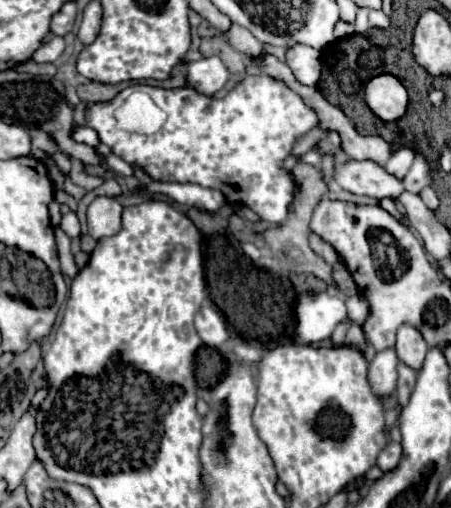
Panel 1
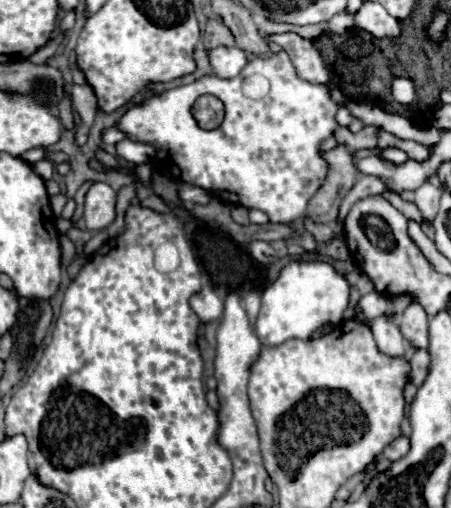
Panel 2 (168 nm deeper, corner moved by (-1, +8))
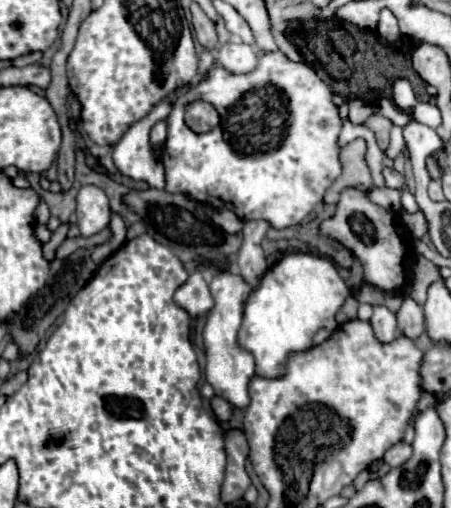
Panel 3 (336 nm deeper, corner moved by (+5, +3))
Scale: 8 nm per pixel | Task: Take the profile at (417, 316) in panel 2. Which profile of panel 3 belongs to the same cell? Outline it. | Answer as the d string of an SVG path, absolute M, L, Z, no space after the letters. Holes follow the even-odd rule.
M404 298L398 310L398 330L410 338L418 338L424 332L424 310L412 298Z

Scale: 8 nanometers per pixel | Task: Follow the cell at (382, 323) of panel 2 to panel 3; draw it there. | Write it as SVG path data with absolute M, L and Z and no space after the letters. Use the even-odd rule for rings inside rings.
M374 306L374 316L370 318L374 334L382 342L390 342L396 336L396 316L386 306Z

